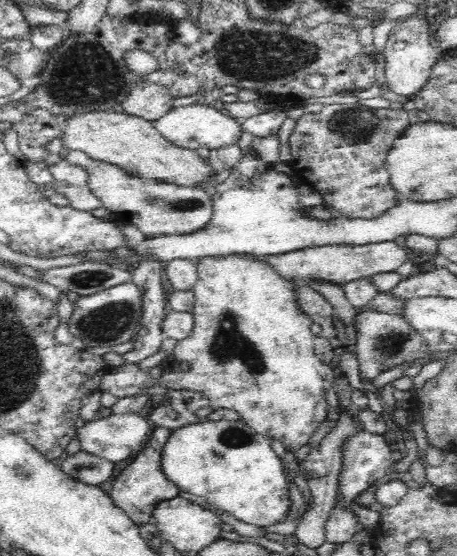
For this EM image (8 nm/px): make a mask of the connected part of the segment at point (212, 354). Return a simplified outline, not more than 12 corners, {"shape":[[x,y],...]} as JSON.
{"shape":[[197,260],[188,372],[112,367],[101,394],[187,389],[287,452],[335,374],[295,286]]}

